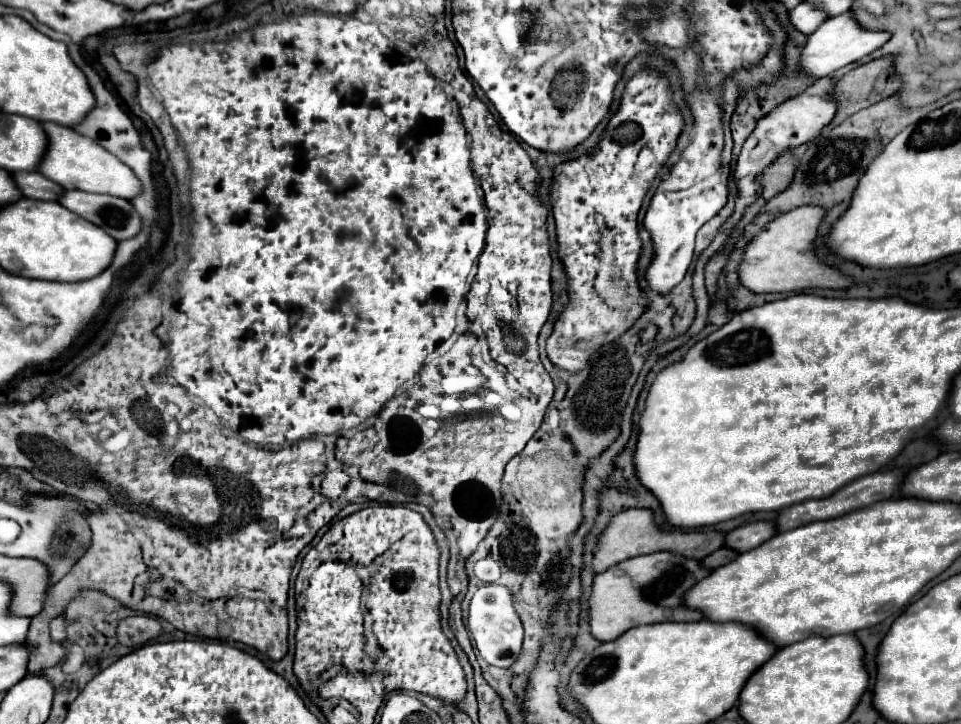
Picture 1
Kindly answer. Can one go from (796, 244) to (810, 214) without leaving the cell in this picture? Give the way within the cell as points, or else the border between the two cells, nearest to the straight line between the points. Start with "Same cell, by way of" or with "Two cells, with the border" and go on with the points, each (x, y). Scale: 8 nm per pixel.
Same cell, by way of (803, 229)

